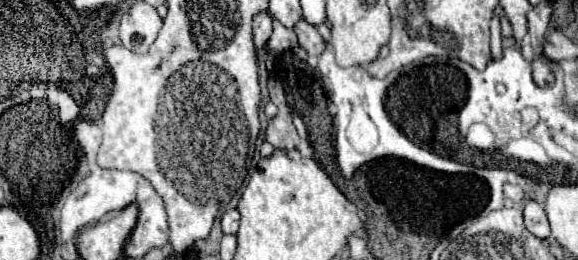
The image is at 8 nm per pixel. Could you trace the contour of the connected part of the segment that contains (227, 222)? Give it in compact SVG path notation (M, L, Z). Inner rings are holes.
M238 209L224 211L224 215L222 215L222 231L224 233L236 233L238 231L238 223L240 223Z

